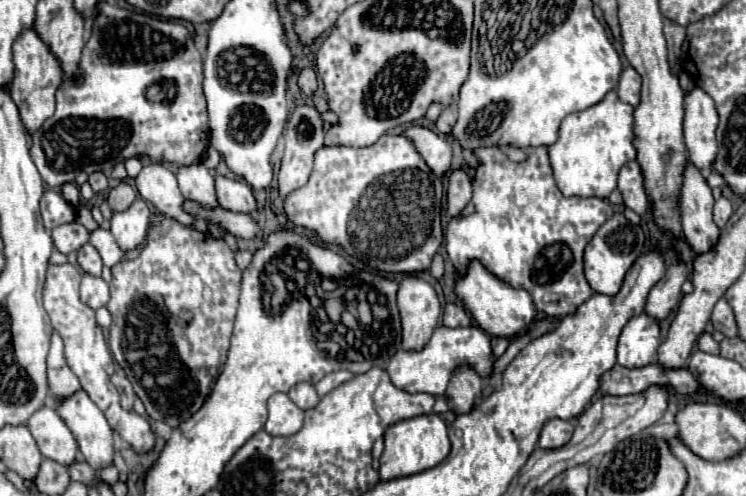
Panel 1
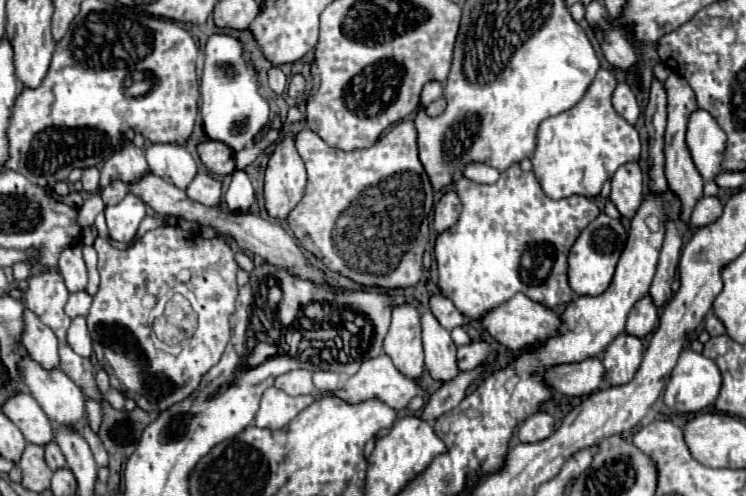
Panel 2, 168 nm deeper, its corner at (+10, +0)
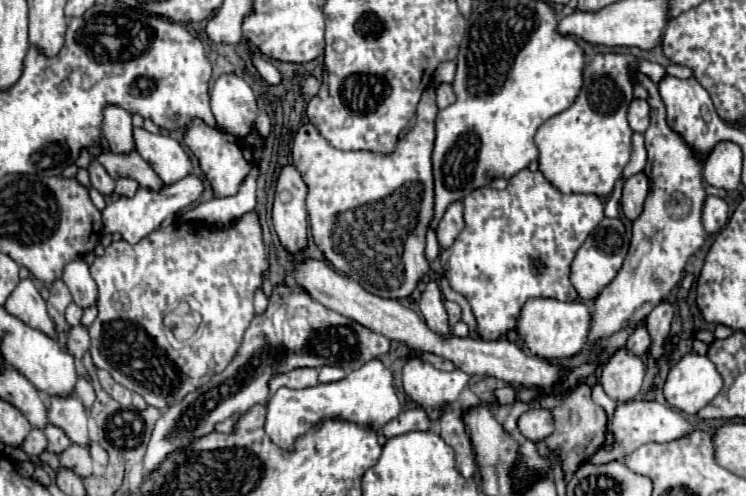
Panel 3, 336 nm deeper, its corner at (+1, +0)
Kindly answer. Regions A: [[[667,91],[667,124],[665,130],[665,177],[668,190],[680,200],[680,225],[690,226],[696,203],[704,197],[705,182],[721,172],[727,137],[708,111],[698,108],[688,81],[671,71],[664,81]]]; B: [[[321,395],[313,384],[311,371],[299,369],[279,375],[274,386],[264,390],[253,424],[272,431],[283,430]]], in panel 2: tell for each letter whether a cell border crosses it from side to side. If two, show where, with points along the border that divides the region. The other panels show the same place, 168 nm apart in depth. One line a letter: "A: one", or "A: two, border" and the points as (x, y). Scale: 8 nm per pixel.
A: two, border (699, 108), (696, 108), (688, 116), (684, 137), (691, 161), (705, 181)
B: two, border (274, 386), (292, 396), (299, 394), (315, 395), (318, 393)

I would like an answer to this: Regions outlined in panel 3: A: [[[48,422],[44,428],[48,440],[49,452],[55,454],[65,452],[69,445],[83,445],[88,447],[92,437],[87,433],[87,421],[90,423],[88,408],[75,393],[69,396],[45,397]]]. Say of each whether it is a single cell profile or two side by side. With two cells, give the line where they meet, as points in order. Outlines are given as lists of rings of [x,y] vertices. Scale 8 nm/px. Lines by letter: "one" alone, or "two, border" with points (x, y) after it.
A: two, border (48, 422), (59, 427), (71, 442)

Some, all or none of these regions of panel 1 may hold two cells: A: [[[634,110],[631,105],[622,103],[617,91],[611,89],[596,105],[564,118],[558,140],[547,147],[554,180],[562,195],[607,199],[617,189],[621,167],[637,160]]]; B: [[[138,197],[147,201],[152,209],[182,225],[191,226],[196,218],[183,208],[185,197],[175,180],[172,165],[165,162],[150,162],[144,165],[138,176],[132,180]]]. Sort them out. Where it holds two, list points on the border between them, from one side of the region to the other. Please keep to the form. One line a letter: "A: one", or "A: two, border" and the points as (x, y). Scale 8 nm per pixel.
A: one
B: one

